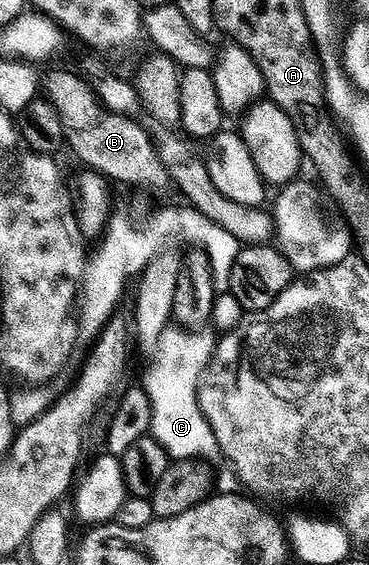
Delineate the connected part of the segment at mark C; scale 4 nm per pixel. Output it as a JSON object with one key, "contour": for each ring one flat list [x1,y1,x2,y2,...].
{"contour":[[166,328,162,333,159,348,153,357,154,368,150,372,148,383,144,388,149,391,152,400,152,412,154,413,154,425,152,437,166,450,166,453,174,460,206,460,209,454,219,453,218,441,204,416,204,412,198,403,198,392,202,375,205,374,207,365,214,357,216,349,215,339,210,339,206,332,185,332,180,328]]}

